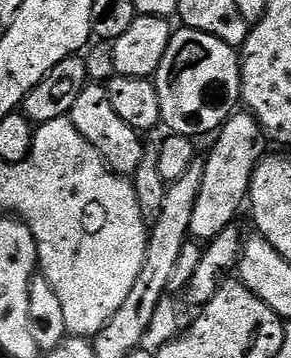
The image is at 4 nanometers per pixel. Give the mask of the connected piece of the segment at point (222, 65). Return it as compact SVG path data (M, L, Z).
M186 29L174 30L163 63L159 63L155 74L155 84L159 91L161 104L161 119L164 128L169 128L170 134L178 137L200 139L204 133L216 134L221 126L238 112L241 99L241 58L238 50L221 39L207 35L205 32Z

